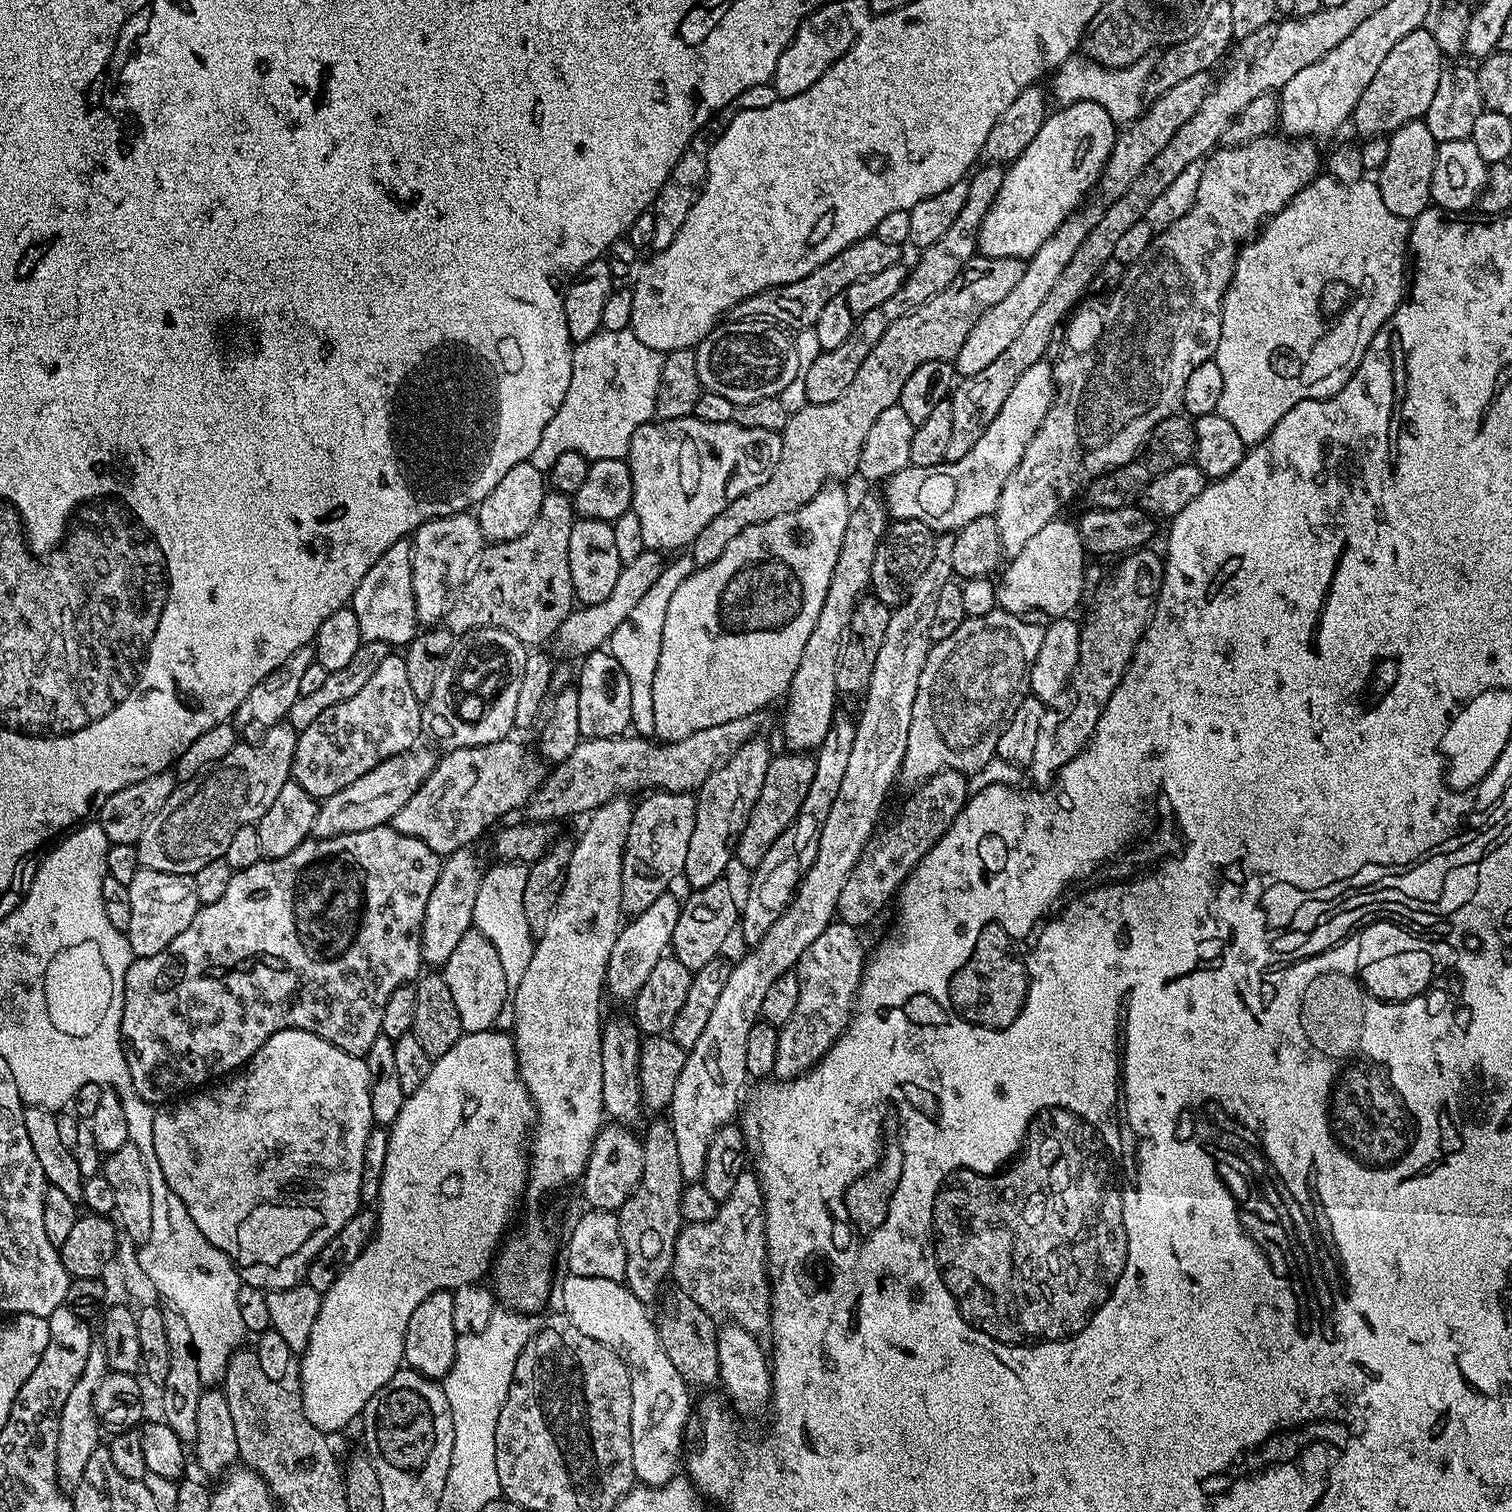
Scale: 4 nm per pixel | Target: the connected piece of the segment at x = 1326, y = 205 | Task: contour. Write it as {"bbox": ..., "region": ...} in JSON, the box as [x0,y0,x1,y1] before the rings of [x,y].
{"bbox":[1214,174,1410,446],"region":[[[1327,174],[1317,175],[1278,215],[1268,217],[1260,231],[1241,247],[1236,256],[1232,284],[1226,290],[1222,302],[1222,334],[1218,338],[1214,357],[1218,371],[1222,373],[1222,398],[1218,398],[1216,411],[1222,418],[1226,418],[1226,422],[1230,422],[1230,426],[1234,426],[1238,438],[1242,438],[1246,446],[1267,438],[1270,430],[1282,422],[1282,414],[1298,406],[1298,402],[1324,400],[1327,396],[1338,394],[1338,390],[1350,382],[1354,370],[1358,370],[1358,362],[1362,362],[1362,354],[1366,354],[1374,334],[1378,334],[1380,327],[1387,322],[1390,314],[1394,314],[1406,295],[1406,253],[1410,224],[1398,214],[1390,214],[1386,202],[1382,202],[1379,183],[1375,179],[1368,179],[1361,178],[1353,184],[1342,184]]]}

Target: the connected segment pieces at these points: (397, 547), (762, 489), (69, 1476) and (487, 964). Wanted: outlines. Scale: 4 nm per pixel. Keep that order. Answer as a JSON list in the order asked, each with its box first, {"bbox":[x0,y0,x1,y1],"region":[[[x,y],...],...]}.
[{"bbox":[350,538,418,646],"region":[[[405,538],[394,542],[370,570],[366,578],[358,582],[350,607],[358,618],[361,641],[386,642],[390,646],[406,646],[416,636],[418,621],[414,602],[414,578],[412,577],[412,542]]]},{"bbox":[690,254,1025,565],"region":[[[979,254],[965,266],[942,290],[942,294],[934,294],[925,304],[917,304],[905,316],[900,316],[880,337],[875,337],[870,354],[858,366],[858,375],[850,386],[834,402],[821,404],[807,403],[804,408],[789,415],[785,428],[780,432],[782,455],[778,458],[778,466],[774,466],[774,474],[762,486],[754,486],[754,490],[746,490],[718,518],[708,518],[706,526],[702,526],[698,538],[690,546],[693,565],[712,564],[726,550],[730,538],[738,538],[742,530],[751,524],[770,522],[770,518],[779,518],[781,514],[790,514],[806,502],[810,502],[826,486],[833,482],[844,482],[847,476],[857,475],[858,454],[862,450],[862,442],[866,442],[866,434],[870,426],[887,410],[889,406],[899,404],[902,386],[906,386],[906,378],[922,366],[922,362],[955,361],[958,350],[962,350],[962,342],[966,342],[966,334],[974,330],[974,322],[990,310],[990,306],[998,306],[1011,288],[1022,278],[1025,261],[1018,258],[990,258]]]},{"bbox":[56,1343,110,1494],"region":[[[93,1343],[90,1354],[86,1354],[86,1366],[78,1374],[78,1382],[70,1389],[66,1403],[62,1405],[62,1414],[58,1418],[58,1446],[56,1447],[56,1483],[65,1494],[75,1492],[78,1482],[82,1482],[82,1473],[86,1470],[86,1461],[94,1449],[101,1447],[100,1431],[102,1425],[94,1414],[94,1390],[98,1382],[107,1376],[110,1369],[106,1362],[104,1347]]]},{"bbox":[442,930,510,1032],"region":[[[471,930],[462,935],[449,960],[442,965],[442,975],[446,978],[446,986],[450,986],[454,1007],[458,1010],[458,1022],[462,1022],[464,1032],[486,1032],[497,1027],[496,1020],[502,1017],[502,1006],[509,1003],[510,989],[506,986],[506,973],[502,971],[498,950],[494,950],[492,943],[481,932]]]}]

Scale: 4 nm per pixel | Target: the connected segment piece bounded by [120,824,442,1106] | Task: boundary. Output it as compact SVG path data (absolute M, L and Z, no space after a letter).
M383 824L370 830L358 830L330 838L309 838L290 850L290 854L286 854L281 860L261 858L254 866L233 871L230 886L226 886L226 894L222 894L218 902L203 905L194 922L190 922L190 926L186 926L186 930L182 930L182 934L178 934L178 938L174 938L174 942L170 942L170 946L162 950L162 954L137 956L134 960L135 967L126 970L120 1040L124 1044L126 1066L130 1070L130 1082L136 1095L141 1096L148 1104L160 1106L169 1098L179 1097L217 1078L227 1077L247 1064L249 1058L264 1045L266 1038L287 1028L318 1034L318 1038L326 1038L326 1042L338 1046L338 1050L364 1057L374 1043L374 1038L382 1035L382 1010L386 1010L386 1001L390 999L390 994L394 994L398 986L415 981L421 975L423 954L420 949L420 935L423 915L430 890L438 878L441 861L441 857L432 852L426 842Z

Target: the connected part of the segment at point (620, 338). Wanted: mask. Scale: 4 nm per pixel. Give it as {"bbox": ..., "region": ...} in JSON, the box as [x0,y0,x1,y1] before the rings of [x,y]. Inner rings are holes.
{"bbox":[532,328,663,474],"region":[[[628,328],[617,332],[601,330],[579,341],[572,350],[566,398],[562,398],[562,406],[558,406],[554,418],[546,422],[546,430],[542,430],[542,438],[532,455],[532,464],[546,474],[550,466],[554,466],[554,458],[566,454],[566,450],[574,450],[590,462],[625,459],[632,431],[655,417],[663,361],[661,353],[638,342]]]}

